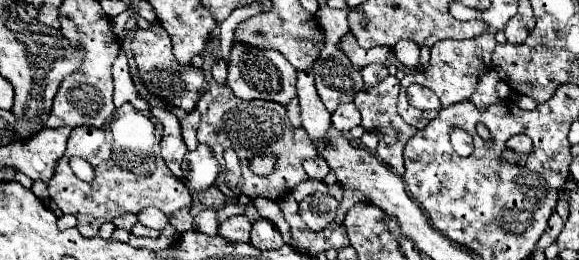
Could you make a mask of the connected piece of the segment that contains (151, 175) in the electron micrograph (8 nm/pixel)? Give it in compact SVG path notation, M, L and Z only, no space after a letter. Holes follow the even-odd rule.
M126 110L110 118L102 128L78 126L68 138L68 148L54 168L54 176L48 182L50 198L64 214L78 218L78 230L84 238L98 234L104 222L112 222L116 216L138 214L140 210L154 206L166 216L180 208L190 208L192 196L188 188L168 170L160 156L162 126L146 112ZM80 156L94 168L94 180L82 182L70 170L68 158Z

